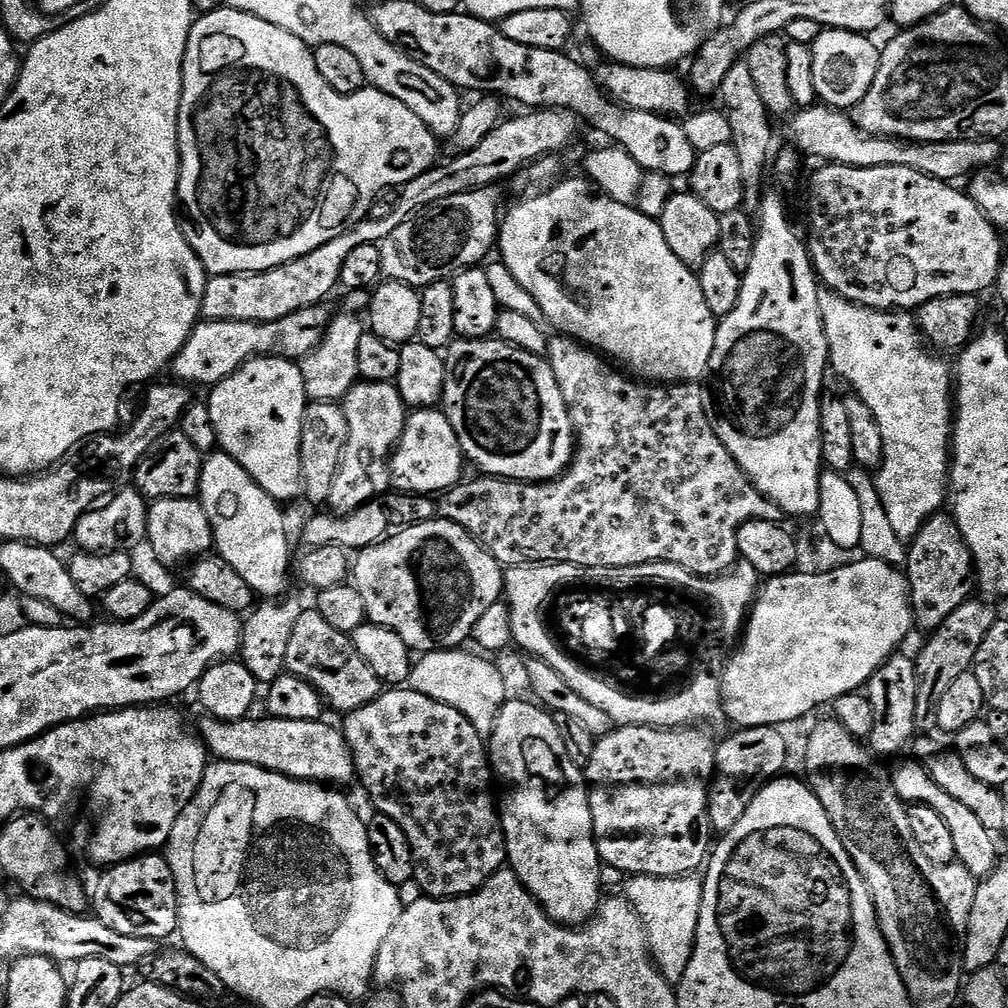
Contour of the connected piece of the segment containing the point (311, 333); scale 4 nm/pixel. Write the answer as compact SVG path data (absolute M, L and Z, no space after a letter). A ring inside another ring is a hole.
M315 304L313 308L303 308L278 321L204 320L197 323L190 338L186 338L186 346L182 346L172 359L170 372L176 375L173 377L177 381L188 386L215 386L227 376L233 376L247 360L254 360L257 356L281 356L284 360L300 362L321 344L330 321L330 313L326 309L324 304Z

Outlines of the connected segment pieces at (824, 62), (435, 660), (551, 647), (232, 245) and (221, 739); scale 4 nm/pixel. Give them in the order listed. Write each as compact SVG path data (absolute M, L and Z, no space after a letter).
M830 28L810 46L814 54L814 86L817 97L827 107L851 110L864 97L878 74L881 49L871 44L867 35Z
M449 650L446 652L429 652L421 655L413 663L410 686L418 694L426 694L426 698L434 698L446 706L454 706L485 738L492 735L492 727L496 724L496 716L504 705L504 676L483 655L471 656L465 650Z
M537 564L522 568L508 568L504 573L504 596L512 614L513 641L517 645L520 643L529 652L527 654L529 657L546 662L546 666L554 666L554 670L558 670L558 674L564 679L566 686L571 686L577 694L582 694L582 698L586 702L590 702L590 706L594 706L594 710L598 710L612 719L613 725L637 724L643 728L683 728L685 726L708 726L704 724L720 723L723 725L726 720L724 705L720 699L720 687L717 686L716 679L713 679L713 677L703 676L703 679L698 680L696 685L689 689L689 693L684 693L684 696L679 696L676 700L661 701L661 704L649 704L648 701L628 700L628 697L620 696L619 693L606 688L604 684L600 684L600 681L594 680L594 674L582 670L574 661L564 656L559 646L552 641L552 634L548 630L544 611L550 597L557 589L561 586L585 581L587 575L587 569L570 566L569 564Z
M221 6L214 12L205 12L193 23L188 35L184 55L184 89L178 118L178 142L180 143L180 185L176 191L179 207L188 215L184 236L204 263L205 272L212 276L225 276L235 272L265 272L282 266L291 260L326 246L338 234L346 234L356 224L369 219L372 203L389 190L399 189L406 182L418 178L437 163L436 143L438 137L428 128L422 118L404 105L398 98L365 86L361 92L349 96L338 94L326 86L326 78L318 74L318 66L312 57L313 49L303 44L294 34L274 26L257 16L240 12L237 8Z
M204 718L199 739L217 761L226 764L249 764L267 772L288 776L291 780L315 782L321 786L353 783L356 780L354 758L339 727L331 728L323 719L314 722L289 720L214 720Z

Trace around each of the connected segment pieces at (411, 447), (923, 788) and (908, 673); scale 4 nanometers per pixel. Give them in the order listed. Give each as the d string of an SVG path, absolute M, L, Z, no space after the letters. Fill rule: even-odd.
M421 408L404 421L404 433L390 457L392 484L404 494L443 494L461 483L466 457L443 411Z
M915 763L900 764L893 772L890 772L893 790L899 794L905 805L928 804L930 810L935 810L944 819L950 834L954 837L956 860L962 866L966 866L966 870L970 870L972 876L977 878L990 876L998 863L996 844L992 841L995 840L993 833L988 832L986 826L982 826L982 822L978 822L976 815L966 806L962 806L962 802L950 798L950 794L946 794L946 790L942 790L942 786L938 786L938 782L934 782L934 778L923 763Z
M911 655L891 656L868 680L866 695L870 707L874 709L874 734L870 734L866 741L873 757L896 756L907 748L909 751L910 745L918 736L914 718L914 710L918 707L918 674L915 659Z

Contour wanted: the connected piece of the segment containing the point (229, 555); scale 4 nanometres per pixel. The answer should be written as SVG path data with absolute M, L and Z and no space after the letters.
M217 450L205 459L200 491L198 493L200 504L206 510L206 518L210 518L212 527L212 543L215 551L242 578L246 586L250 586L253 593L260 598L280 598L285 595L288 588L288 528L284 525L284 512L281 505L246 474L246 470L234 458L230 458L222 450Z

